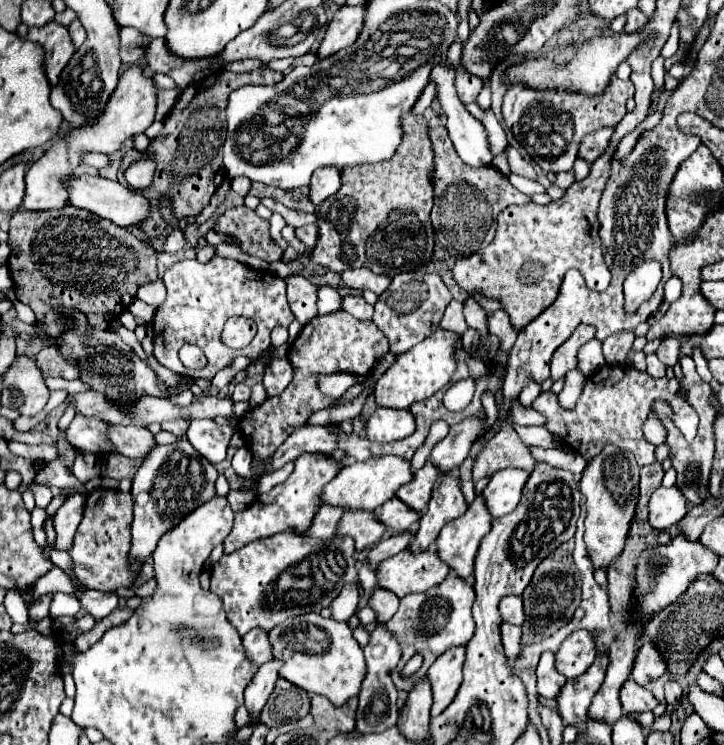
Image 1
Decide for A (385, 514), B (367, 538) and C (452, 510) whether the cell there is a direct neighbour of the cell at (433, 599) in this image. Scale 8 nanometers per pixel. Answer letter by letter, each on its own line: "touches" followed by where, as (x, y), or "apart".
A: apart
B: apart
C: apart

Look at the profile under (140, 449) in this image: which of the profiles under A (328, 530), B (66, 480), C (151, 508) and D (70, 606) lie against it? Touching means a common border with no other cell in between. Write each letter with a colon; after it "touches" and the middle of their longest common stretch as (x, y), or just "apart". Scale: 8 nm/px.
A: apart
B: apart
C: touches (147, 451)
D: apart

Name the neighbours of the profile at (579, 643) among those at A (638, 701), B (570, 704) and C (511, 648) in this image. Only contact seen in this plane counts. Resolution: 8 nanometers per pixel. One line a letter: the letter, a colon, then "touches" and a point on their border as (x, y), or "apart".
A: apart
B: touches (585, 671)
C: apart

